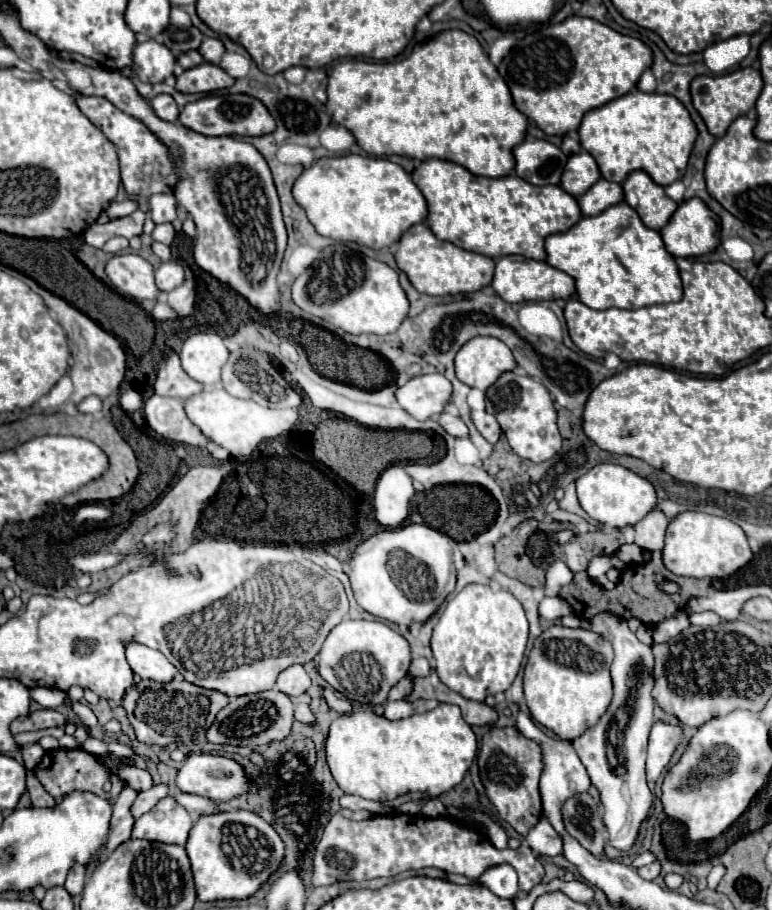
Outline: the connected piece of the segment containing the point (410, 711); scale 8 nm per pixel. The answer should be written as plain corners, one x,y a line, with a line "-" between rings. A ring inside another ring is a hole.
388,701
384,709
384,717
388,719
404,719
414,715
414,705
408,701

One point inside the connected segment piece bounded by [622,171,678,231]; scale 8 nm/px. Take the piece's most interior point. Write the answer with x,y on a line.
655,208

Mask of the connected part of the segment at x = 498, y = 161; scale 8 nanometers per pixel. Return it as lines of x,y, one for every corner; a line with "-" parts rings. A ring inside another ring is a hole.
450,29
450,31
442,31
438,37
432,37
430,41
416,45
414,51
400,59
400,61
388,61
388,63
366,63
366,61
342,61
338,65
332,67
330,71
330,79
328,79
328,103
326,109
330,111
330,115
334,117
334,121
346,129
350,129
358,141
358,145
368,151
370,155
404,155
404,157
412,157
412,159
430,159
430,157
438,157
438,159
446,159
452,163
458,163
462,167
466,167
468,171
472,171
474,175
482,175
482,177
504,177
514,169
514,155
512,155
512,147
516,147
518,143
524,141
526,135
526,127
528,127
528,119
514,107
510,89
506,87
506,81
498,75
496,67
492,65
492,61
488,59
488,55
484,53
482,45
478,43
478,39
474,35
468,35
460,29

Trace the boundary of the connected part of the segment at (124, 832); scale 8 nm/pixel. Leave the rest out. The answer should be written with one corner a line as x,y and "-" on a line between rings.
126,787
118,799
114,801
114,813
112,813
112,819
110,819
110,835
106,839
106,847
102,847
102,851
98,851
98,855
94,855
94,859
86,865
88,873
94,871
102,861
106,861
110,857
110,853
124,841
130,839
130,833
132,833
132,825
134,825
134,817
130,815
130,807
132,807
132,801
136,799
136,791

